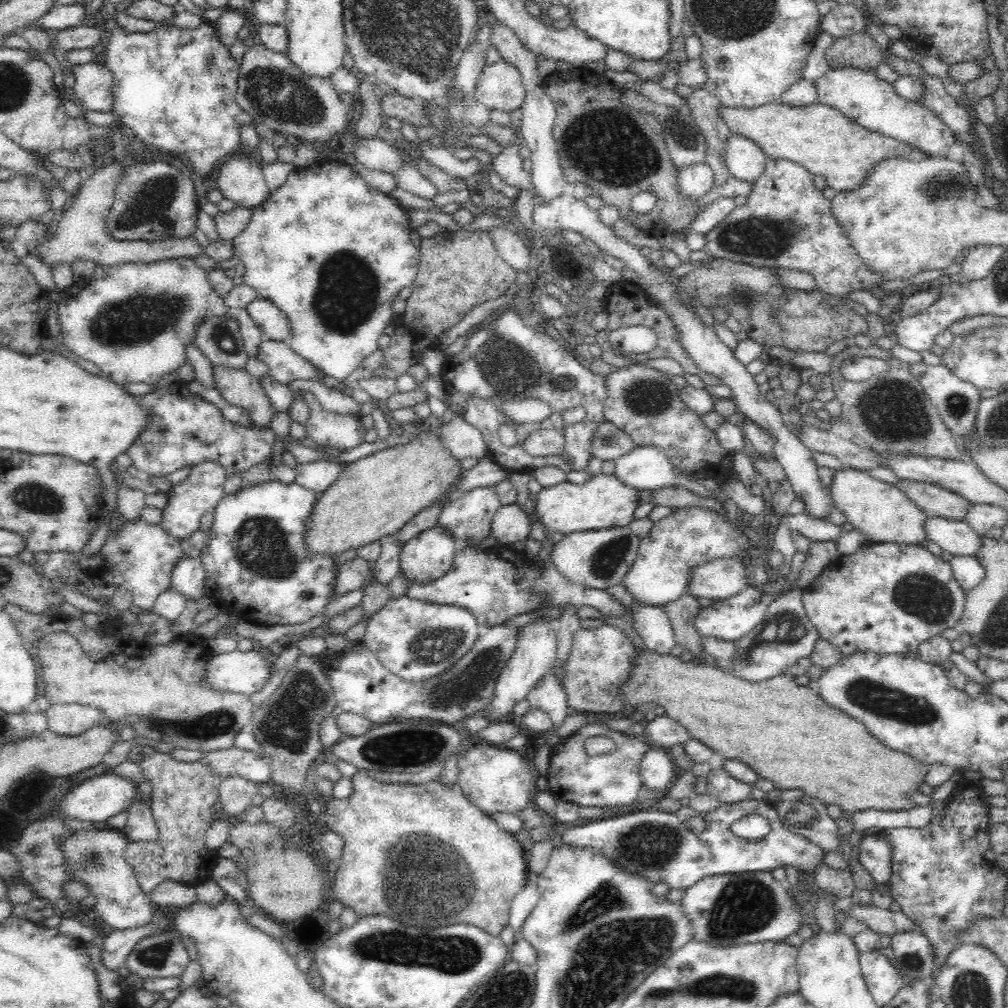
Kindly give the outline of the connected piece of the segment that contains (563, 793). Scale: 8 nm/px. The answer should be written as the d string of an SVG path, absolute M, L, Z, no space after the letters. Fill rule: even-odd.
M601 725L584 726L576 734L562 738L551 747L550 763L545 775L549 782L548 789L558 800L578 804L582 810L629 804L643 791L637 764L648 747L649 742L629 732L612 732ZM596 736L611 738L617 746L616 750L612 754L588 755L584 744L588 738Z

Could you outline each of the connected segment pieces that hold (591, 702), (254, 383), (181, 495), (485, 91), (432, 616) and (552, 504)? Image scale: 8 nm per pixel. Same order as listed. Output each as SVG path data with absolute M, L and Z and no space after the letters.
M610 625L592 630L579 629L573 637L574 643L568 662L563 689L568 706L579 712L597 712L608 716L610 712L623 709L623 700L617 696L617 688L627 677L627 669L632 666L637 649L624 632Z
M211 363L214 386L228 404L249 409L251 420L257 426L267 426L274 414L264 390L256 378L245 367Z
M204 461L194 465L188 478L182 484L173 485L168 491L167 504L161 513L162 528L178 540L189 537L190 533L198 529L202 514L212 510L225 494L224 485L227 478L228 473L218 462Z
M503 59L486 64L476 84L475 95L488 109L510 113L524 102L525 88L521 74Z
M404 595L391 598L385 606L368 618L362 642L376 654L381 664L384 664L392 674L414 683L423 683L429 676L439 674L460 661L476 643L478 632L479 625L472 613L456 606L430 604Z
M597 473L584 484L570 481L560 482L556 486L542 487L535 499L537 521L549 532L570 534L574 531L587 531L609 526L626 526L634 519L634 509L639 504L639 491L626 486L615 474Z

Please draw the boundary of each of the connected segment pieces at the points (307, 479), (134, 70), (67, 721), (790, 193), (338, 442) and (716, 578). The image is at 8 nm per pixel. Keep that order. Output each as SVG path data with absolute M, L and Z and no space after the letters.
M319 460L307 463L298 463L295 471L294 482L311 490L312 492L324 492L339 477L342 464L336 461Z
M202 22L196 28L160 28L154 32L130 32L121 27L111 23L105 36L105 50L101 57L102 63L109 68L113 76L113 97L114 97L114 114L117 119L117 126L126 126L132 129L134 133L134 142L139 142L144 145L159 146L161 150L166 152L182 152L188 155L194 171L198 171L200 176L208 181L211 180L217 168L222 164L222 161L228 160L232 154L238 154L244 151L240 142L240 135L238 125L252 125L254 118L250 117L243 108L236 102L237 92L237 72L239 69L239 61L232 61L229 49L223 46L216 34L215 28L211 23Z
M53 704L43 710L51 732L61 735L77 735L88 728L100 725L103 714L100 709L82 704Z
M767 158L764 175L753 184L753 192L740 201L737 207L725 216L714 228L705 228L703 251L710 258L724 258L733 262L757 267L789 268L810 272L816 279L816 288L822 292L846 298L850 290L864 290L876 284L880 278L868 270L862 259L854 253L848 239L831 215L829 200L814 187L814 177L798 164L789 160Z
M305 392L304 401L310 408L310 416L303 422L306 434L322 446L336 446L336 448L349 449L360 446L365 440L367 430L364 428L359 415L341 415L337 411L326 409L310 392Z
M720 558L702 566L696 566L692 572L689 593L703 602L725 600L749 588L746 564L737 558Z

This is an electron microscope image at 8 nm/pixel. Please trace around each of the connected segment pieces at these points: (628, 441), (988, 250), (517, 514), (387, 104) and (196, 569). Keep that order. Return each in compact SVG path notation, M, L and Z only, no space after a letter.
M611 422L600 424L594 442L592 442L592 456L598 456L603 460L616 460L620 456L628 454L636 444L630 435L616 428Z
M980 246L972 248L968 257L961 263L961 274L969 280L980 280L986 278L994 266L1000 263L1005 254L1002 246Z
M516 502L501 505L490 523L490 536L499 544L510 544L527 539L532 525L530 518Z
M391 89L381 94L380 109L385 117L394 117L401 122L412 124L430 124L426 111L420 105L418 99L404 96L400 91Z
M184 554L180 557L171 572L171 587L189 599L199 599L204 591L204 582L207 579L203 564L199 557L190 557Z

